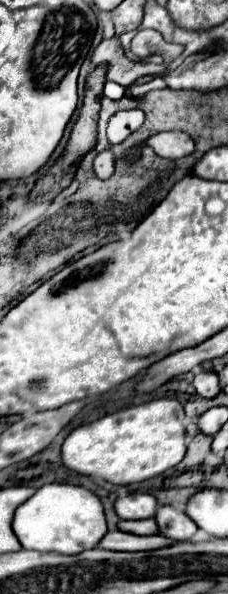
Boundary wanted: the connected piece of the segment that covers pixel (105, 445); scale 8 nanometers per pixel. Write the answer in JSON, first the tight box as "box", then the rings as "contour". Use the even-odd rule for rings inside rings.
{"box":[63,398,185,484],"contour":[[[157,398],[139,406],[123,408],[87,426],[75,428],[63,442],[63,464],[85,476],[101,476],[113,484],[133,484],[149,480],[185,456],[185,412],[179,400]]]}

